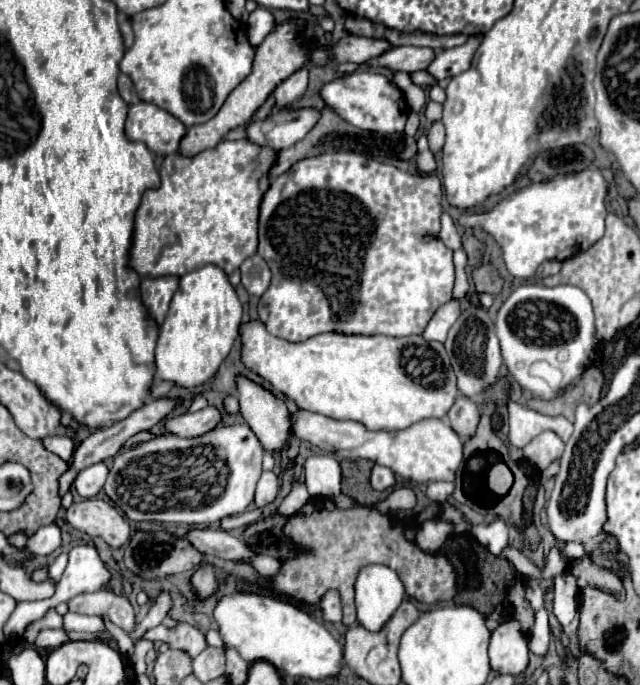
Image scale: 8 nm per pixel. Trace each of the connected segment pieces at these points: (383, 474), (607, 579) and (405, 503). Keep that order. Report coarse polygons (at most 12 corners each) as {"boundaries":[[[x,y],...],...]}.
{"boundaries":[[[374,465],[370,483],[376,491],[396,485],[388,467]],[[588,555],[574,559],[568,571],[582,587],[624,599],[622,579],[598,567]],[[410,487],[396,489],[376,509],[394,513],[412,509],[416,495]]]}

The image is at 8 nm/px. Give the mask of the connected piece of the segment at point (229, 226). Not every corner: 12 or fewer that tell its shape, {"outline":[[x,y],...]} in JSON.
{"outline":[[278,151],[172,153],[130,265],[228,275],[256,253]]}

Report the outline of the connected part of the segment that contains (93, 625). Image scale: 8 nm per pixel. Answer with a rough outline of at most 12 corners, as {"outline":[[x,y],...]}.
{"outline":[[64,615],[64,631],[102,631],[100,617]]}

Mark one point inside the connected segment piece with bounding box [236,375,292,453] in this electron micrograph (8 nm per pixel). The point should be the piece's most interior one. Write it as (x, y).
(266, 415)

